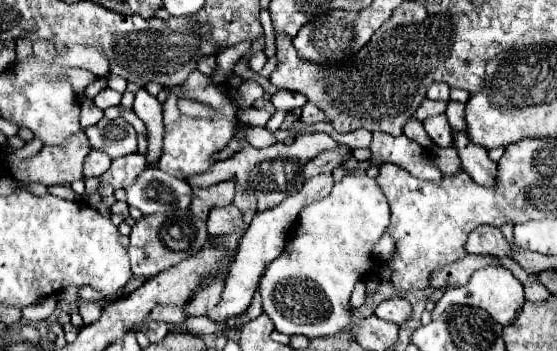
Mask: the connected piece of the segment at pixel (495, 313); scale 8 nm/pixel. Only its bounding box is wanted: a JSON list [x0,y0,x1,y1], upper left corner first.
[432,266,525,326]

